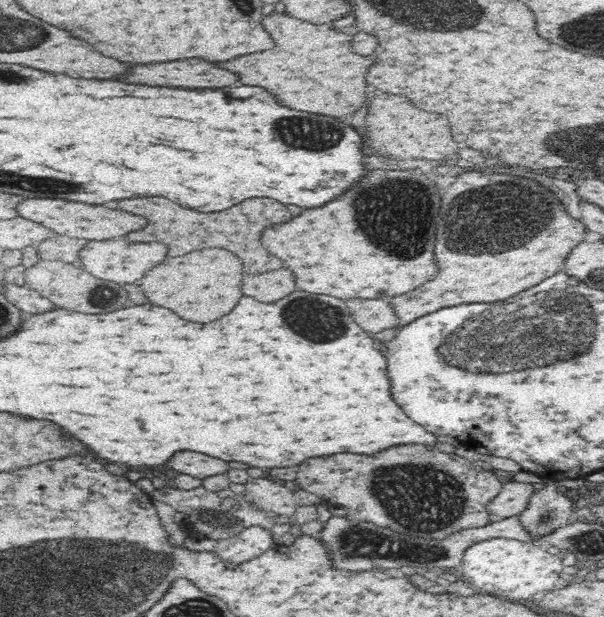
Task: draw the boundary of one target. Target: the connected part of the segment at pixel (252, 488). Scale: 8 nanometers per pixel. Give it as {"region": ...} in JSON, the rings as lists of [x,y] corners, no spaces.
{"region":[[[249,477],[245,484],[245,493],[247,499],[261,506],[266,512],[293,519],[297,507],[294,501],[294,491],[284,485],[263,477]]]}

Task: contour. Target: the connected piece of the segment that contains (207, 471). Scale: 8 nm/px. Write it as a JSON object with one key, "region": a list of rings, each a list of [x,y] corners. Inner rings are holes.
{"region":[[[178,454],[174,462],[170,462],[170,468],[182,472],[182,474],[205,478],[230,472],[230,464],[218,458],[210,458],[206,454]]]}

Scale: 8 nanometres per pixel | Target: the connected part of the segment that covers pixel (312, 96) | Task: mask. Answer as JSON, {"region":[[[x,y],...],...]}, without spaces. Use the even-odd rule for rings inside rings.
{"region":[[[264,16],[264,30],[272,36],[274,48],[246,54],[228,62],[218,62],[216,66],[234,72],[244,86],[260,86],[270,92],[280,106],[302,110],[318,116],[340,118],[356,112],[364,102],[364,74],[370,66],[370,58],[352,54],[350,36],[338,34],[328,26],[314,26],[292,16]]]}

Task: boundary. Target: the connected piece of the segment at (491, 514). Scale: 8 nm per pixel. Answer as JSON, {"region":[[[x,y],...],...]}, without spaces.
{"region":[[[508,481],[502,485],[500,492],[486,502],[486,514],[490,520],[514,517],[522,512],[528,504],[530,494],[537,486],[528,483]]]}

